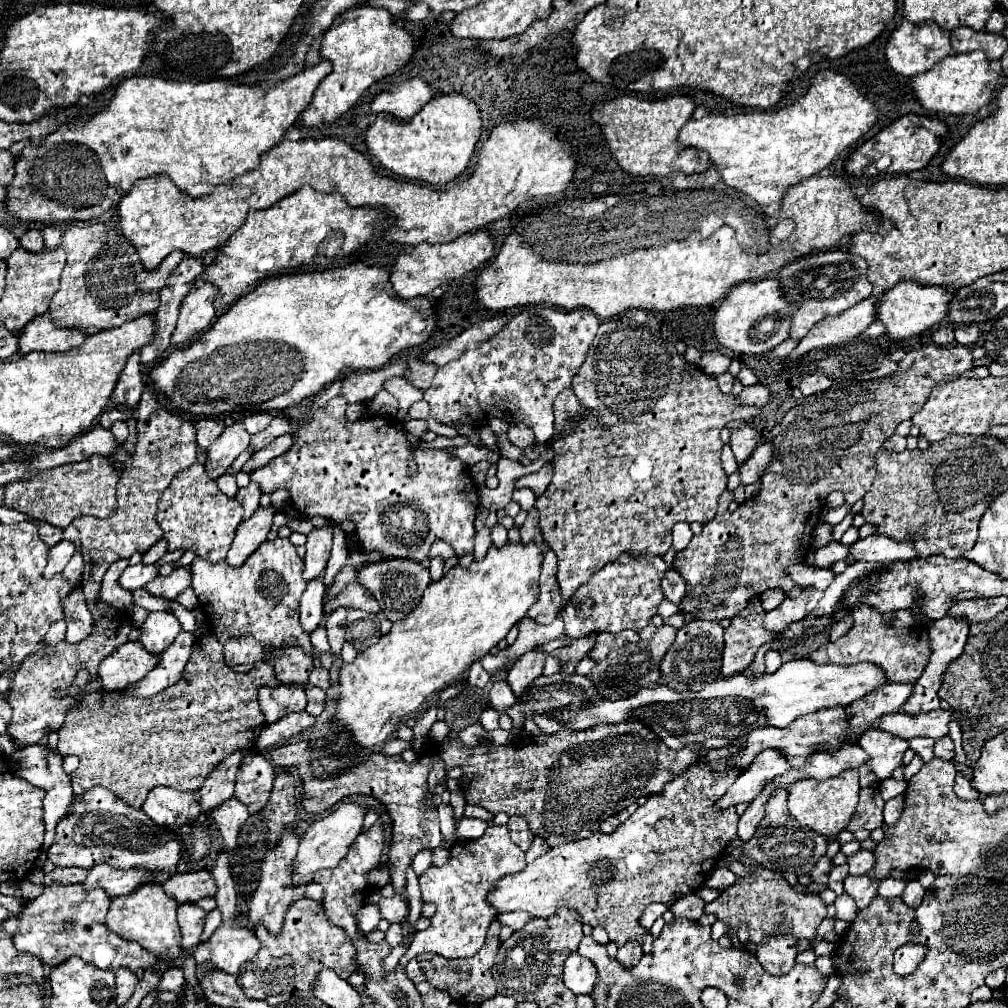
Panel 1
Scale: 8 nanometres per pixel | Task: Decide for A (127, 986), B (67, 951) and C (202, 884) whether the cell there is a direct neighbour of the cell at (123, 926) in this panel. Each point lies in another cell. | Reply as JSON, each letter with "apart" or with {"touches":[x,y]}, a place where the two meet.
{"A":"apart","B":{"touches":[121,936]},"C":{"touches":[169,893]}}

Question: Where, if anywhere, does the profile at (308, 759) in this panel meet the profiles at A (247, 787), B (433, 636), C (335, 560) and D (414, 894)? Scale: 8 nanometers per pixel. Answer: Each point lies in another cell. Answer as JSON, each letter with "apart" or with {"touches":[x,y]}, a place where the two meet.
{"A":{"touches":[270,761]},"B":{"touches":[369,750]},"C":"apart","D":{"touches":[406,879]}}

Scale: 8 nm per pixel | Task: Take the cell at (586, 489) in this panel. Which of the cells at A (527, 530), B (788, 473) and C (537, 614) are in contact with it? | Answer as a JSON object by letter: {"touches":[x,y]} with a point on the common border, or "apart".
{"A":{"touches":[539,516]},"B":{"touches":[716,508]},"C":{"touches":[557,573]}}

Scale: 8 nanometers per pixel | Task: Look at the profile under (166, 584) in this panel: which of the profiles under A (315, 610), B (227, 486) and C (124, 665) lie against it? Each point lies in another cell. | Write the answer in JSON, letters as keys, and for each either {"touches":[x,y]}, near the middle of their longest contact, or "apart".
{"A":"apart","B":"apart","C":"apart"}

